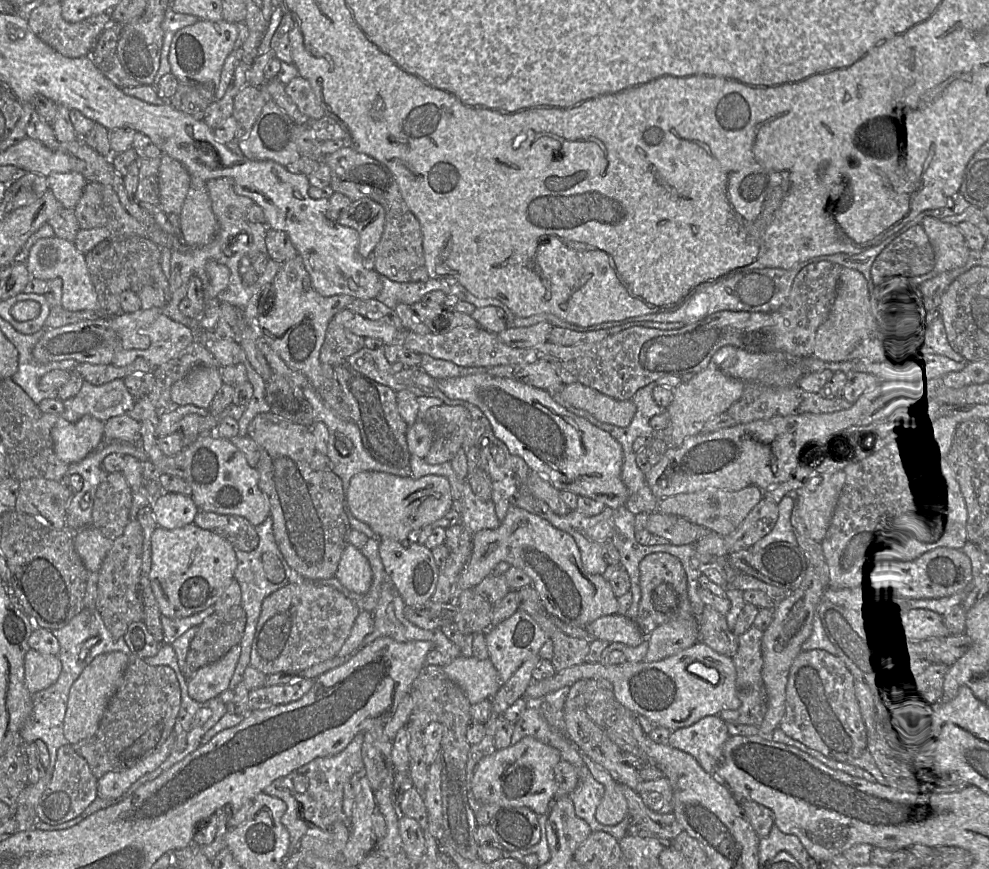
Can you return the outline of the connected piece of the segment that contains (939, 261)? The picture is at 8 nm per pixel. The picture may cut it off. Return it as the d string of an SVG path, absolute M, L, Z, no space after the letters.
M925 217L921 224L934 250L933 272L936 275L966 263L970 249L957 225L944 223L934 217Z

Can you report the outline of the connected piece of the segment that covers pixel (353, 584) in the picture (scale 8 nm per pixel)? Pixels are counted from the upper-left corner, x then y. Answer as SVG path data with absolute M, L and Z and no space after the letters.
M347 544L341 556L336 577L348 590L365 594L372 585L373 572L369 560L361 550L352 544Z

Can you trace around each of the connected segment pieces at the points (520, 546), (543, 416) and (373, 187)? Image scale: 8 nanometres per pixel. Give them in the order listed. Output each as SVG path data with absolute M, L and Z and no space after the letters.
M511 505L498 528L472 534L471 552L458 577L457 593L474 588L492 573L498 563L505 561L531 578L531 586L537 591L546 613L566 624L585 627L600 617L618 613L618 598L609 581L600 574L589 574L583 569L574 538L525 509Z
M486 373L441 379L437 380L437 385L438 388L449 399L464 400L477 406L489 420L495 437L501 440L507 446L509 452L513 455L521 457L531 470L536 471L537 473L545 477L559 491L567 490L575 493L578 496L585 496L602 502L606 507L610 508L619 508L621 506L625 506L625 503L628 499L628 489L621 479L622 465L624 461L624 454L621 444L616 439L614 439L608 432L594 426L586 419L576 416L575 414L567 411L564 407L560 406L554 401L549 392L535 388L521 381L517 381L507 377L492 376Z
M349 146L325 155L323 162L330 167L331 182L329 186L334 192L347 196L352 202L361 198L370 198L379 203L385 211L384 231L373 251L374 270L395 282L428 281L430 277L425 264L420 224L402 198L391 171L378 160L359 153Z

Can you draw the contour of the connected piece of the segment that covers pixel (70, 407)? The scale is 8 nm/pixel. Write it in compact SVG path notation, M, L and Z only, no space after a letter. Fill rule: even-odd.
M114 379L102 385L93 385L84 381L80 391L73 397L63 401L64 411L60 417L69 422L77 422L85 415L91 415L102 422L114 416L124 415L135 405L136 399L129 392L123 379ZM118 390L122 393L122 401L114 407L103 408L99 400L105 393Z

